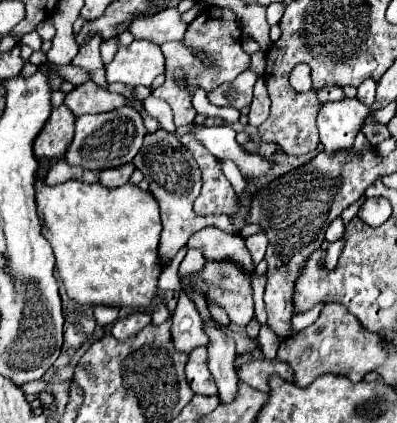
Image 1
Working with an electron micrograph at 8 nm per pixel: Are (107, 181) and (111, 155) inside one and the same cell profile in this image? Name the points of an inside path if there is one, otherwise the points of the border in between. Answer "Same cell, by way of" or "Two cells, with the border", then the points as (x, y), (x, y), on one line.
Two cells, with the border (101, 172), (105, 171), (106, 169), (131, 164)

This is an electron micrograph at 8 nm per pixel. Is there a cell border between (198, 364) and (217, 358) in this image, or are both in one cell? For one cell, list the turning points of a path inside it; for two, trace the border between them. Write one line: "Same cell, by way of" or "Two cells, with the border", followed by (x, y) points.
Two cells, with the border (207, 347), (208, 367), (212, 372), (212, 377), (214, 378), (215, 386), (217, 387), (217, 396)

